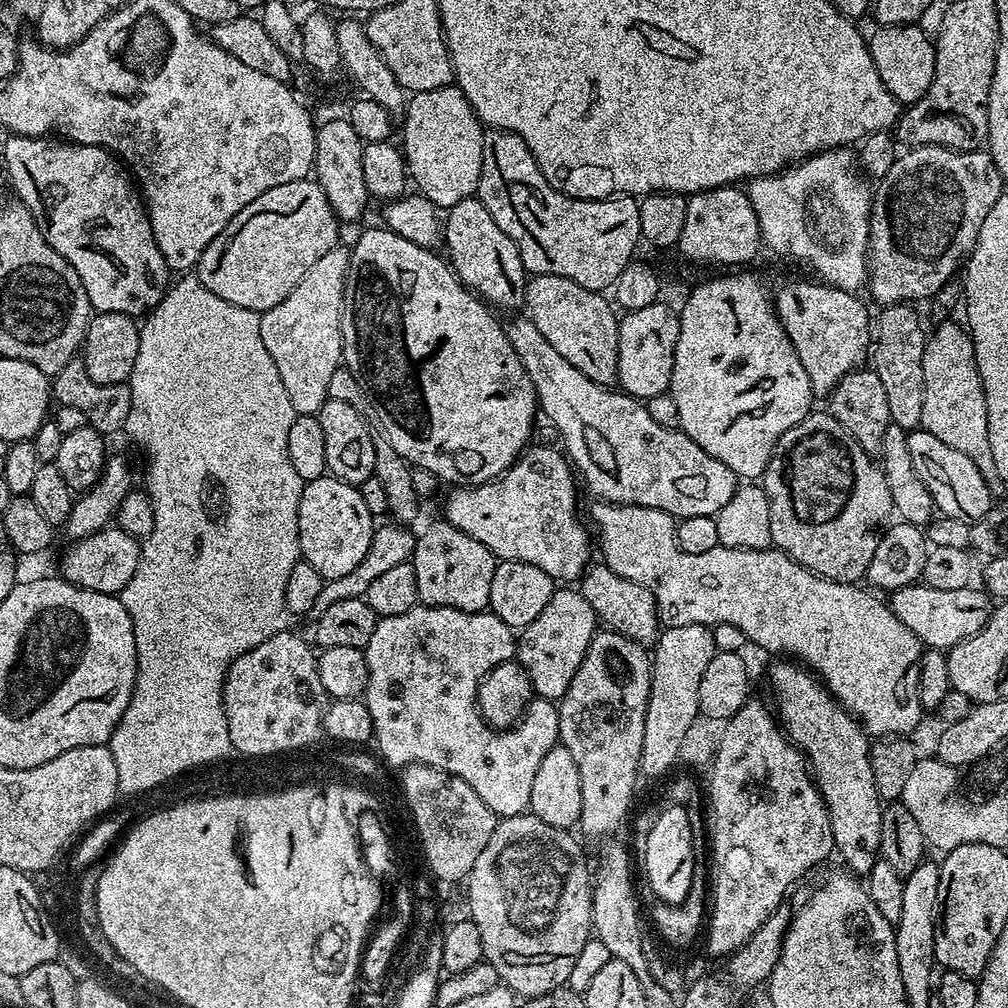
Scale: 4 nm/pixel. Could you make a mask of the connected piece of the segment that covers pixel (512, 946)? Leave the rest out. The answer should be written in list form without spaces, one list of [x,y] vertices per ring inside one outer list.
[[[531,814],[503,817],[466,878],[466,912],[478,926],[478,934],[482,934],[483,959],[520,998],[541,996],[565,987],[573,958],[594,932],[592,906],[586,906],[592,904],[592,892],[574,894],[570,890],[570,884],[574,886],[576,882],[570,882],[570,870],[578,868],[578,849],[582,847],[570,844],[572,836],[571,831],[558,834],[558,828],[546,826],[542,818]]]

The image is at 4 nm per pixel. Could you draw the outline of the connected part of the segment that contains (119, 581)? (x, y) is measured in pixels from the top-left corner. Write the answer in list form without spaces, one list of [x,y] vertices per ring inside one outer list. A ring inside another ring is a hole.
[[[119,526],[106,527],[93,535],[79,537],[63,554],[60,562],[61,577],[80,588],[98,593],[119,595],[126,583],[134,576],[141,560],[142,544]]]

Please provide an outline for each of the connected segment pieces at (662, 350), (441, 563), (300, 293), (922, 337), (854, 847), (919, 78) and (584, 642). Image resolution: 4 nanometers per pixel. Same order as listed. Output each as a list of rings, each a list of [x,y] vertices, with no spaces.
[[[664,302],[642,306],[642,310],[623,313],[618,334],[616,378],[619,387],[629,396],[635,396],[637,400],[646,402],[658,394],[669,391],[679,329],[679,315],[675,311],[671,312]]]
[[[439,518],[423,533],[416,537],[414,554],[410,563],[414,566],[414,578],[418,578],[419,603],[433,608],[453,608],[463,612],[482,612],[488,608],[490,602],[490,582],[496,573],[498,557],[491,552],[478,538],[470,534],[462,534],[447,519]]]
[[[343,246],[331,248],[310,270],[306,270],[306,278],[278,302],[270,310],[262,313],[260,329],[262,343],[270,358],[274,358],[274,366],[278,366],[278,378],[282,378],[282,386],[286,386],[286,394],[290,394],[290,406],[294,406],[297,416],[316,416],[320,407],[329,400],[328,387],[334,370],[342,367],[344,358],[344,339],[340,329],[340,316],[344,312],[344,290],[349,287],[348,282],[348,253]]]
[[[911,303],[889,304],[874,324],[874,347],[870,352],[870,360],[878,378],[882,378],[882,387],[886,389],[886,402],[890,405],[890,418],[893,424],[902,426],[905,430],[916,430],[922,422],[922,398],[924,397],[924,371],[922,358],[926,343],[926,331],[920,325],[920,316]]]
[[[780,658],[777,664],[768,668],[768,688],[776,699],[774,712],[778,717],[787,737],[804,753],[820,796],[830,814],[832,843],[837,853],[844,855],[847,871],[864,878],[876,865],[882,838],[882,801],[874,786],[874,770],[870,770],[870,737],[864,731],[859,720],[848,709],[843,708],[835,696],[824,687],[823,683],[807,667],[796,662]]]
[[[889,24],[875,30],[877,32],[868,40],[868,49],[886,90],[890,90],[890,94],[901,105],[915,104],[932,87],[936,69],[936,45],[933,37],[923,33],[914,24]]]
[[[560,586],[555,589],[550,598],[550,602],[544,605],[542,614],[530,622],[528,628],[523,629],[518,636],[518,663],[528,675],[532,684],[532,691],[539,699],[558,702],[570,686],[570,680],[582,666],[582,658],[592,641],[592,635],[598,630],[598,617],[596,611],[582,598],[582,594],[575,587]]]

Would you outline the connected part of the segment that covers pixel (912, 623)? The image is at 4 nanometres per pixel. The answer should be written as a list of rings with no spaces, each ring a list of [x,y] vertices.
[[[916,582],[893,591],[890,607],[892,613],[920,639],[921,645],[947,650],[986,626],[992,616],[994,600],[985,592],[979,592],[976,586],[962,590],[934,590],[928,584]]]

